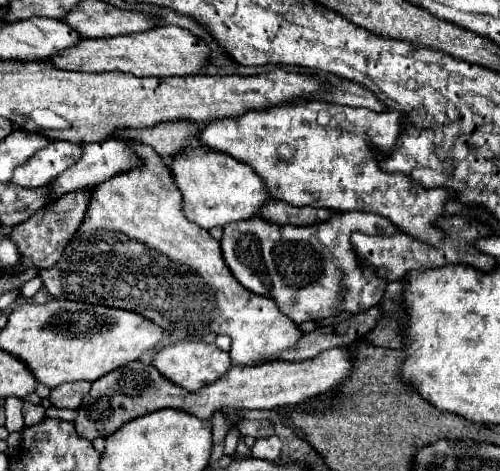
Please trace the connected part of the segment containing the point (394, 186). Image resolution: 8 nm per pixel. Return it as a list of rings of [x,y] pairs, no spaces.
[[[300,101],[300,103],[284,103],[274,105],[272,109],[258,109],[248,111],[240,117],[226,117],[210,121],[200,133],[200,141],[208,145],[212,151],[226,153],[240,163],[246,163],[254,169],[254,173],[260,175],[264,181],[264,187],[268,189],[268,195],[272,199],[280,199],[288,205],[310,205],[310,207],[322,207],[332,211],[366,211],[386,217],[398,231],[416,237],[418,241],[438,245],[446,235],[432,227],[432,221],[438,219],[438,203],[440,203],[440,191],[438,189],[424,189],[422,185],[408,185],[408,181],[396,181],[394,173],[380,171],[376,163],[376,151],[378,153],[390,153],[392,145],[400,137],[400,113],[384,111],[374,113],[370,109],[362,107],[346,107],[336,105],[328,101]]]

